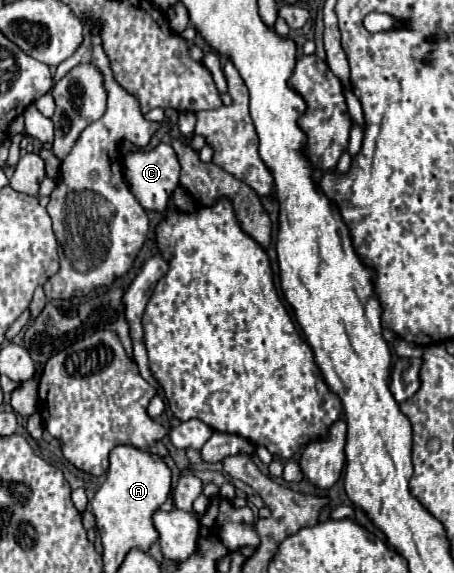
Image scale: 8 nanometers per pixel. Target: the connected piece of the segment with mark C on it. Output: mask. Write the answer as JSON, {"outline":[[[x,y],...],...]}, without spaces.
{"outline":[[[159,143],[153,151],[135,151],[129,153],[125,159],[125,181],[129,183],[131,193],[139,201],[145,211],[159,211],[165,213],[169,207],[169,195],[179,185],[179,159],[169,143]]]}

